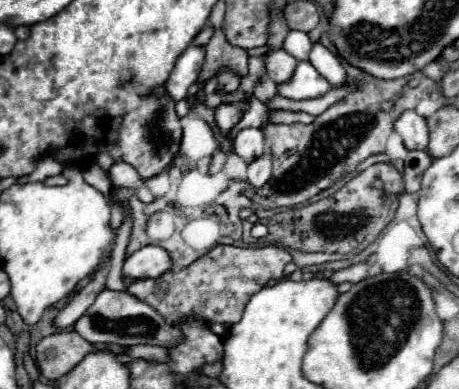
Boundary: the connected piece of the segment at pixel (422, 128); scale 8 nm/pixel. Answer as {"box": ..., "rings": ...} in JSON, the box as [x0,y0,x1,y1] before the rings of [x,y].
{"box":[394,110,430,150],"rings":[[[406,110],[394,124],[394,130],[402,136],[404,146],[408,150],[426,150],[430,132],[428,124],[422,116],[418,116],[414,110]]]}

